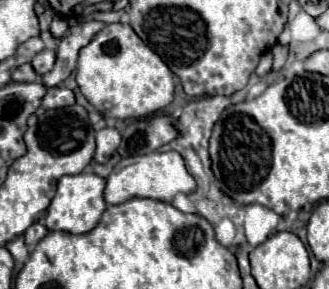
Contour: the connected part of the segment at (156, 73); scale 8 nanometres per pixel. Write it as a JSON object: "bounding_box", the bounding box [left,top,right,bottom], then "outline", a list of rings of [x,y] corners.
{"bounding_box":[75,23,173,119],"outline":[[[107,23],[79,51],[75,81],[87,101],[105,117],[139,119],[165,109],[173,101],[173,73],[131,29],[123,23]]]}

